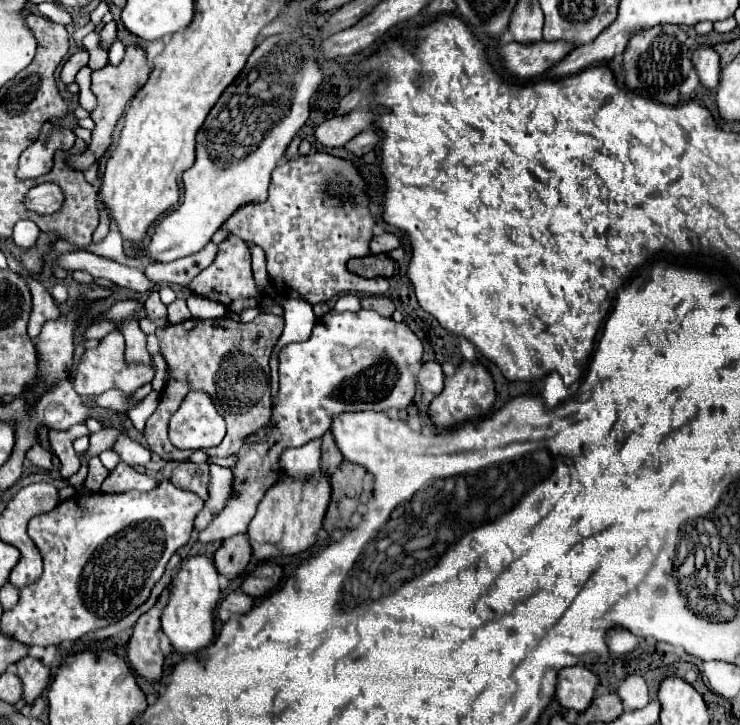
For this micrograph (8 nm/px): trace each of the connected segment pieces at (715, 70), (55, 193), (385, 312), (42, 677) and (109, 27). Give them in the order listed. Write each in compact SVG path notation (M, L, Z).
M702 46L694 52L692 64L698 72L702 86L714 90L718 86L718 78L720 78L720 56L712 48Z
M38 184L24 198L24 206L38 214L52 214L60 210L60 204L62 204L62 192L56 184Z
M366 296L366 298L362 298L362 308L374 310L380 316L392 316L392 312L394 312L394 304L386 296Z
M26 656L16 664L16 674L24 684L24 700L28 704L32 704L50 682L50 668L32 656Z
M113 20L103 27L103 29L98 33L99 43L105 49L109 50L113 42L117 38L117 26L116 22Z

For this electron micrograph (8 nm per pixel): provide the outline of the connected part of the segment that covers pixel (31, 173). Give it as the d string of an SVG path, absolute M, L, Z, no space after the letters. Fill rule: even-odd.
M44 122L38 140L32 142L20 156L18 176L22 180L44 176L52 168L54 152L56 150L70 150L74 140L76 140L76 136L72 130L56 126L52 122Z

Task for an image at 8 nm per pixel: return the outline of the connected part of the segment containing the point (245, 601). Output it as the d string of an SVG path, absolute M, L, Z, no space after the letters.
M232 590L226 600L218 606L218 614L220 614L220 620L226 622L228 620L228 614L246 614L254 608L254 598L252 596L246 596L242 590Z

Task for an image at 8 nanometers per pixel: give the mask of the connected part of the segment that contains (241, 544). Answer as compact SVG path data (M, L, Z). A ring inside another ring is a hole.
M246 536L226 538L218 548L218 552L214 554L214 566L218 574L222 574L230 582L246 574L250 560L252 560L252 550Z

